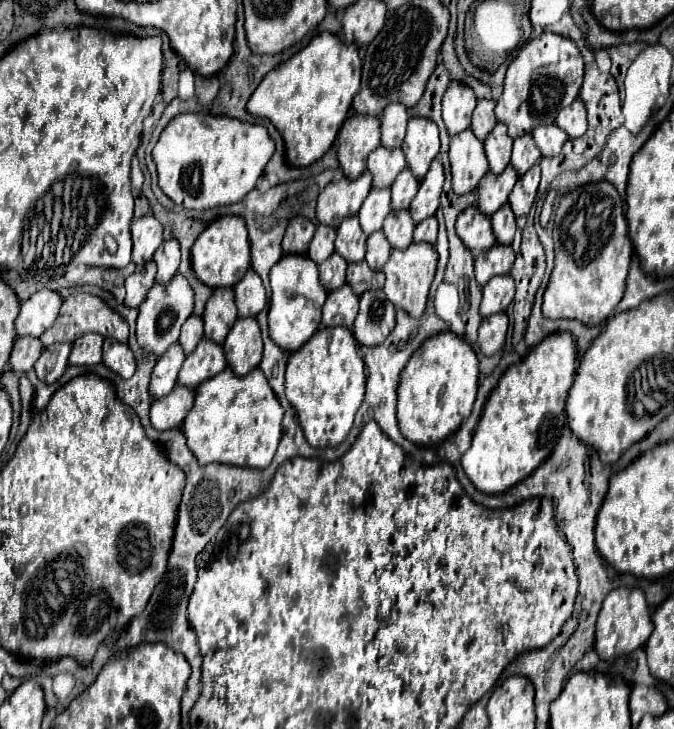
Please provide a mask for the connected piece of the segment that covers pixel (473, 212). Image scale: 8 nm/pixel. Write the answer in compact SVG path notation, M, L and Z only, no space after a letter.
M466 208L460 212L456 220L456 234L472 252L482 252L496 244L490 228L490 218L484 216L478 208Z

